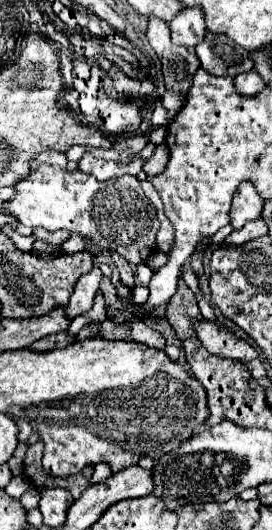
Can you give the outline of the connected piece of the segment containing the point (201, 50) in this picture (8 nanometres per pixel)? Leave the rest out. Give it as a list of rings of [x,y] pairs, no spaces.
[[[205,32],[205,40],[201,40],[201,44],[197,44],[195,50],[201,62],[201,68],[217,76],[233,78],[253,68],[249,52],[245,52],[245,48],[229,40],[229,36],[225,34]]]

